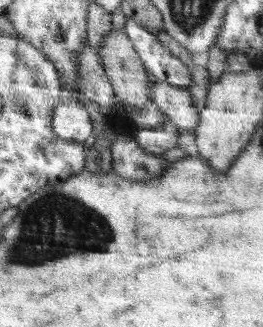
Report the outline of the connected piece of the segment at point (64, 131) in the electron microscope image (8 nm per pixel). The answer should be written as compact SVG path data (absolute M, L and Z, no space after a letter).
M61 99L61 105L53 113L53 131L57 137L77 145L91 137L91 123L83 103Z

